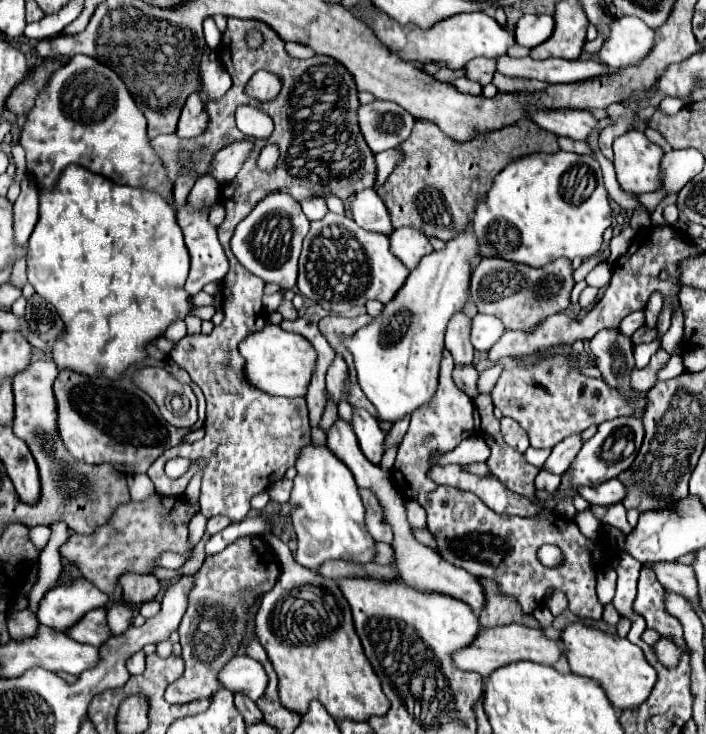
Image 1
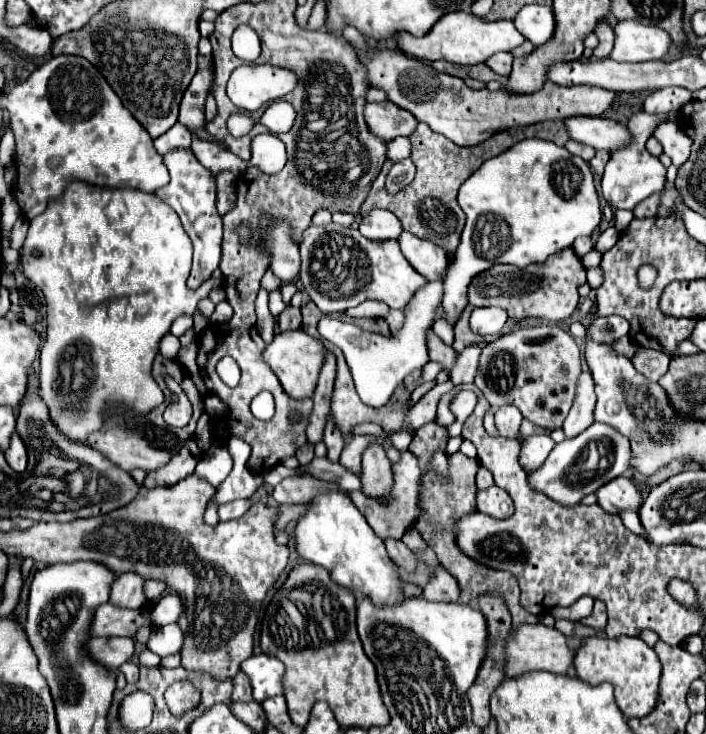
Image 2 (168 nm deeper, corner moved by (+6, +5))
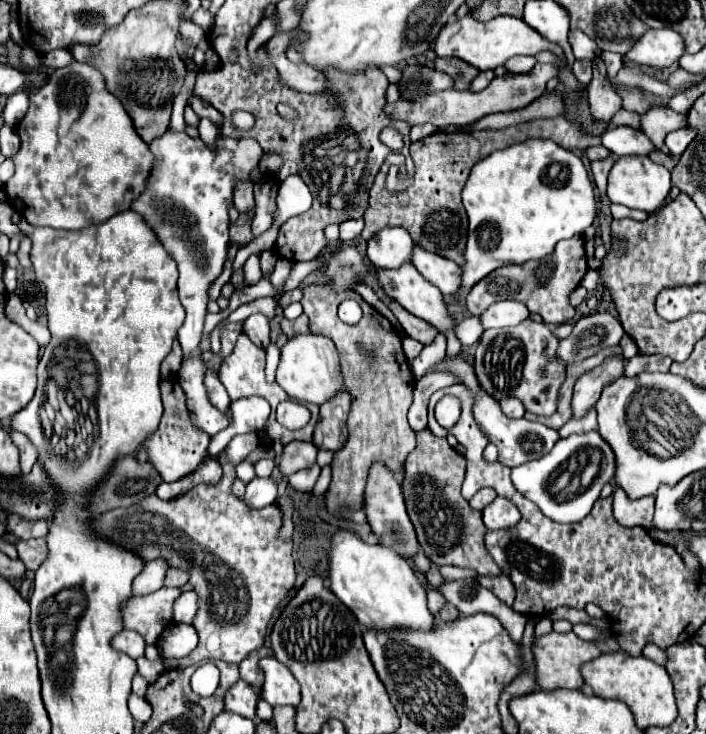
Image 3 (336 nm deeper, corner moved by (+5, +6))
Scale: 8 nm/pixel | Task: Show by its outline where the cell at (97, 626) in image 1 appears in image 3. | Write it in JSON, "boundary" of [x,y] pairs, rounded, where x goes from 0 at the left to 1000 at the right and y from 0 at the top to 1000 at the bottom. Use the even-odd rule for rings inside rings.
{"boundary":[[[228,801],[208,812],[191,812],[174,828],[177,856],[194,858],[208,877],[222,880],[231,858],[245,845],[245,820],[254,809],[256,801]]]}

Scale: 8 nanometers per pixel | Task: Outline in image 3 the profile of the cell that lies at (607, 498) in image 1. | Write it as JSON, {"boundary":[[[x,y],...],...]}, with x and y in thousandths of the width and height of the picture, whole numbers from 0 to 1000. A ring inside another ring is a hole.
{"boundary":[[[871,662],[868,700],[880,717],[888,719],[908,717],[914,722],[931,722],[925,714],[925,689],[928,689],[925,676],[914,676],[908,681],[891,681],[888,673],[877,662]]]}

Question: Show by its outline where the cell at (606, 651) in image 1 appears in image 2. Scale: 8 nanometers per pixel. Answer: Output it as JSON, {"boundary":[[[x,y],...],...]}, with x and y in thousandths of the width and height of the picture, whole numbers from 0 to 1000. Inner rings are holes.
{"boundary":[[[878,865],[873,871],[853,871],[853,868],[830,868],[813,892],[813,909],[819,922],[833,931],[853,931],[861,928],[870,933],[870,950],[878,969],[892,977],[912,977],[929,960],[932,950],[932,928],[935,928],[935,898],[926,892],[907,868],[887,868]]]}

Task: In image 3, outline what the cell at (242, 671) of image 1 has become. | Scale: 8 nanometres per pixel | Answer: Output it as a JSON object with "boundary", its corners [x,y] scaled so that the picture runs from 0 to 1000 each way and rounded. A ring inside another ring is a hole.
{"boundary":[[[381,894],[367,902],[367,907],[375,916],[375,932],[373,932],[373,951],[384,962],[421,962],[426,956],[424,929],[409,916],[407,907],[401,907],[392,896]]]}

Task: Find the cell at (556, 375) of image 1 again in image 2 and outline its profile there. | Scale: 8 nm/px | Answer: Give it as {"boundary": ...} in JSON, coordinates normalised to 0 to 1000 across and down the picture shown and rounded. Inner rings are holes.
{"boundary":[[[759,443],[688,467],[671,522],[697,554],[728,552],[742,571],[788,587],[813,549],[822,508],[824,486],[813,459],[790,443]]]}

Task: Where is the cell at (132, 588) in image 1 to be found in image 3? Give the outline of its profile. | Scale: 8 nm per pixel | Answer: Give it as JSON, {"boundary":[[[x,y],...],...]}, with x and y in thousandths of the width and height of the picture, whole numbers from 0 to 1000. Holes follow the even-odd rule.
{"boundary":[[[242,774],[237,787],[234,787],[234,798],[262,798],[268,793],[268,779],[265,777],[256,777],[256,774]]]}

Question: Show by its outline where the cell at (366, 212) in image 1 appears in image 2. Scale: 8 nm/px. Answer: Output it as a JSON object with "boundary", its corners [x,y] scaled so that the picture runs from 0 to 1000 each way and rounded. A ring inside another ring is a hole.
{"boundary":[[[527,285],[521,293],[510,296],[507,312],[516,323],[538,328],[538,326],[564,326],[569,307],[558,290],[547,285]]]}

